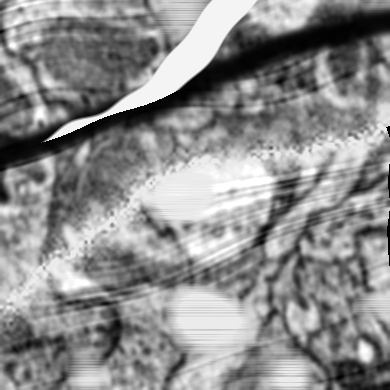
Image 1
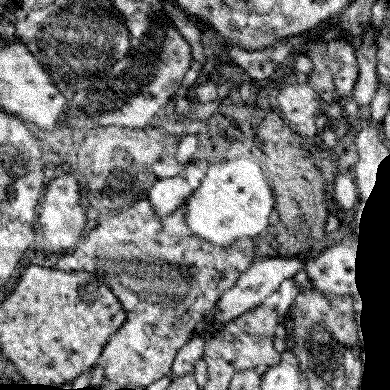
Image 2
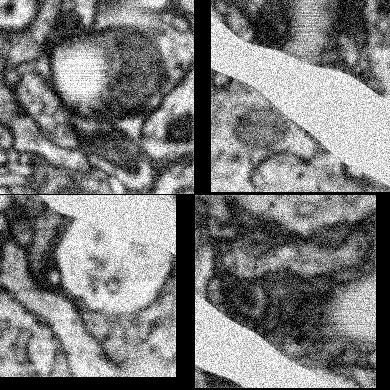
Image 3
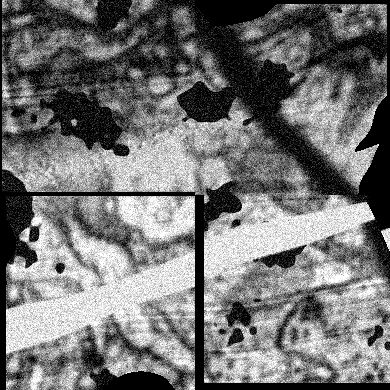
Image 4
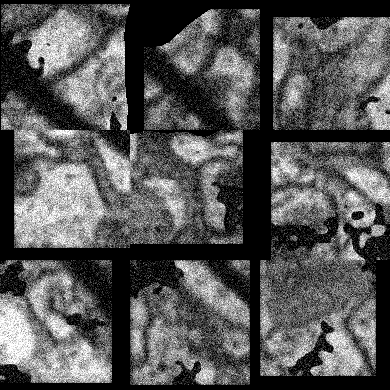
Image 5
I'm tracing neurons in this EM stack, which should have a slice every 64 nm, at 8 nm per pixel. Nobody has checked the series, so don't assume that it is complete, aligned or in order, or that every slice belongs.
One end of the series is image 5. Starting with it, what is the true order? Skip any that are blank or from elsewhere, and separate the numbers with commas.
5, 2, 4, 3, 1

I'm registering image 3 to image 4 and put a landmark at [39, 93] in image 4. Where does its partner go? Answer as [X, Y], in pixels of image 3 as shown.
[250, 309]

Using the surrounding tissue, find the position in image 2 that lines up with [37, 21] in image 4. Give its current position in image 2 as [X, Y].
[327, 31]

